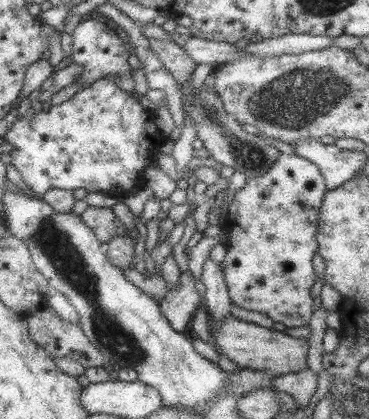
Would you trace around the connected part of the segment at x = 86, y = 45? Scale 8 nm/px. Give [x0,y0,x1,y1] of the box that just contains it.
[70,18,134,93]

